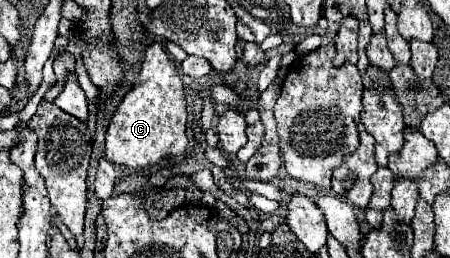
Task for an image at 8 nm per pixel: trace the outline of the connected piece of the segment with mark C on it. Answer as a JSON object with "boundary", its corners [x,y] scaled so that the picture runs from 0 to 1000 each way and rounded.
{"boundary":[[[340,167],[327,182],[318,260],[287,345],[287,360],[264,399],[242,500],[233,554],[233,609],[247,632],[278,640],[296,663],[322,655],[331,640],[353,632],[371,601],[407,601],[416,578],[416,407],[407,322],[393,283],[389,244],[371,213],[358,167]]]}

